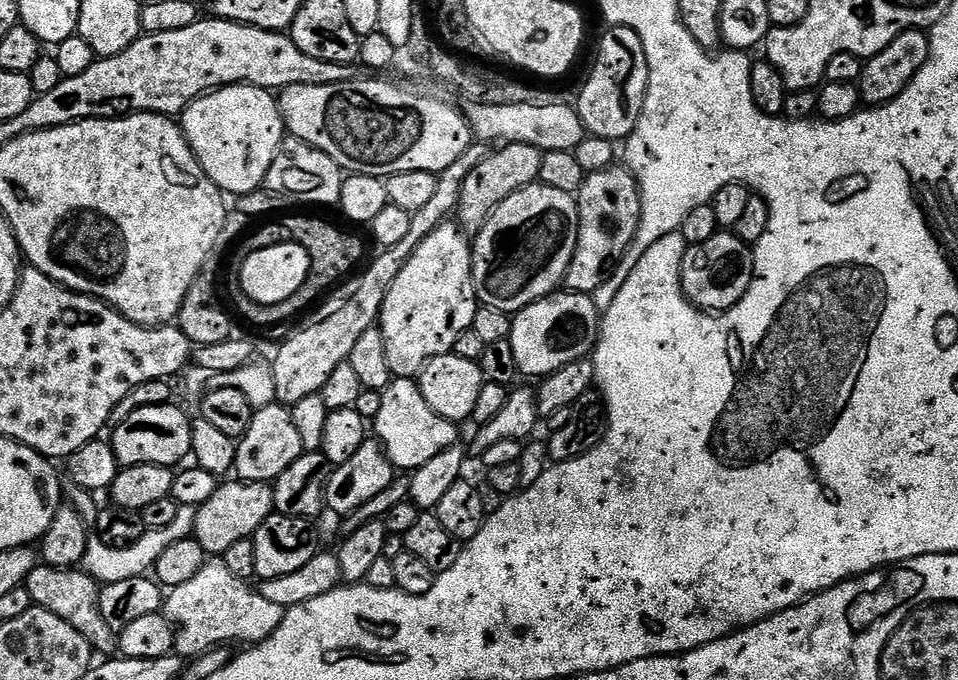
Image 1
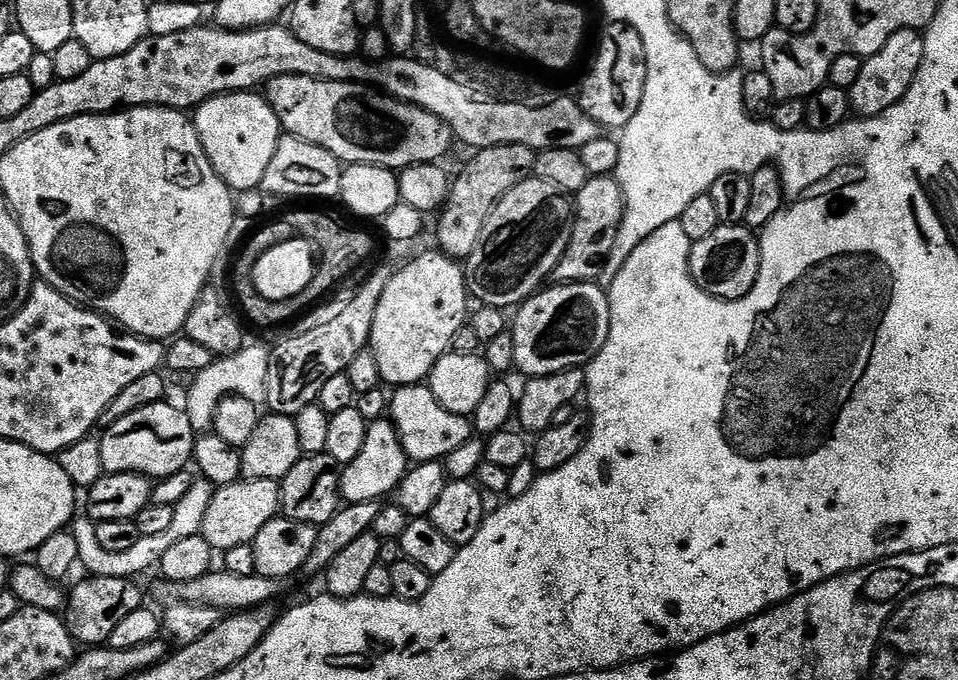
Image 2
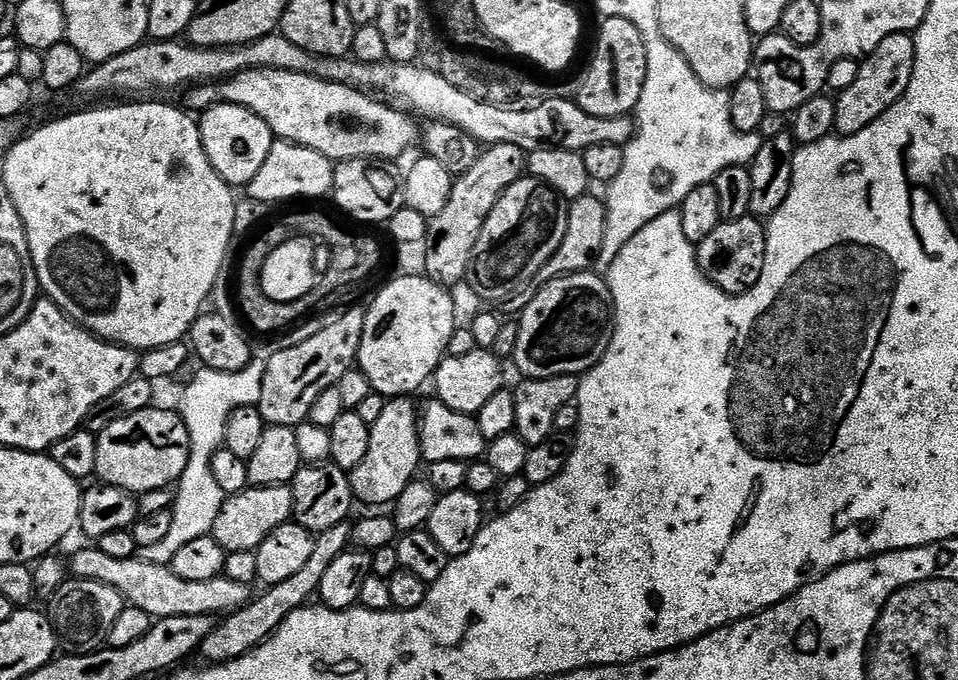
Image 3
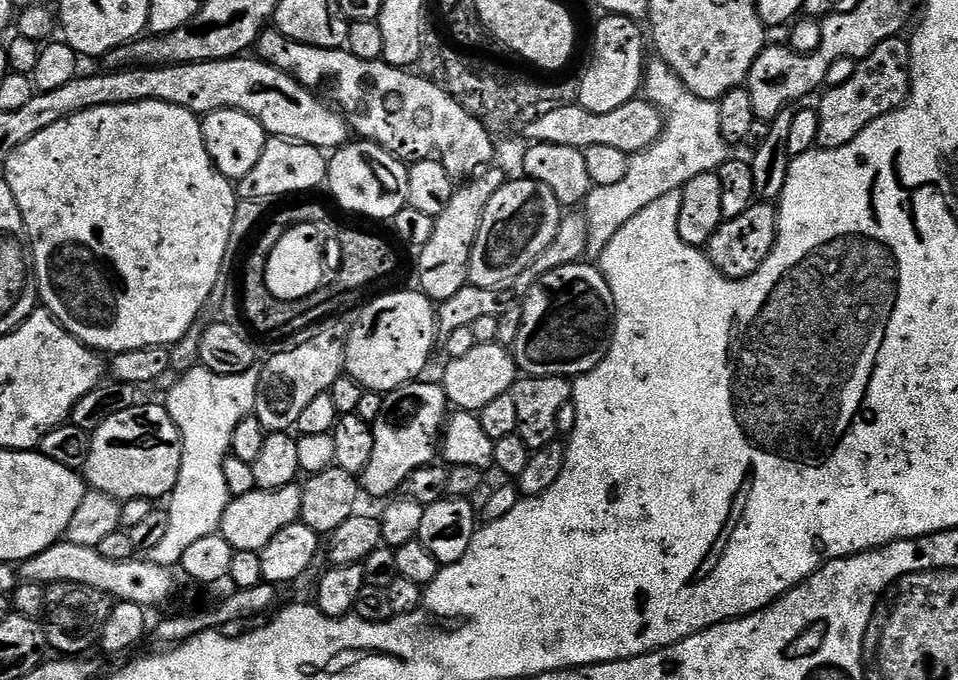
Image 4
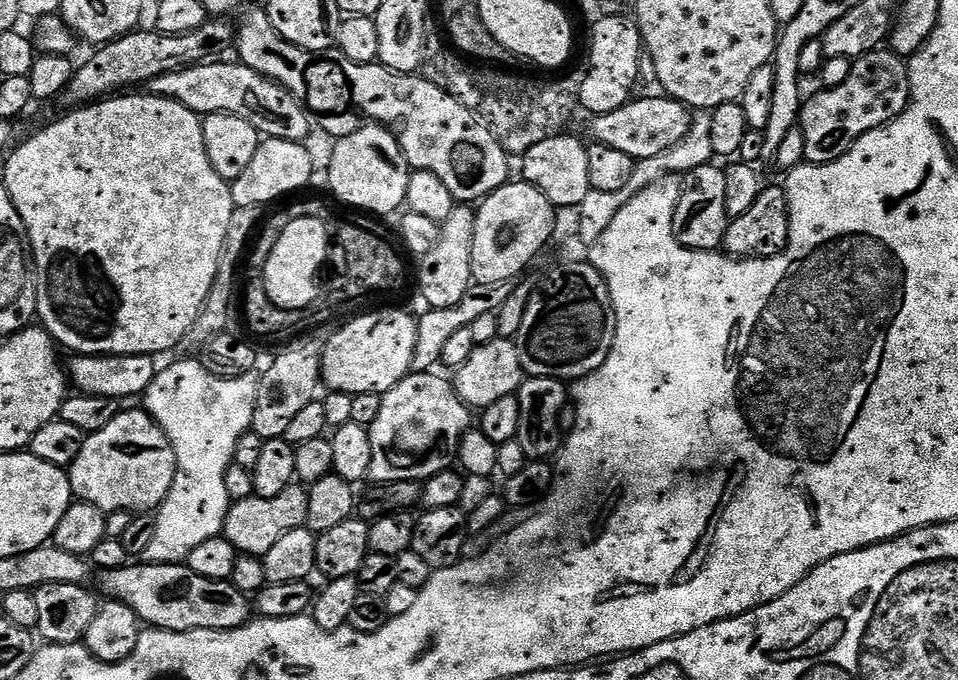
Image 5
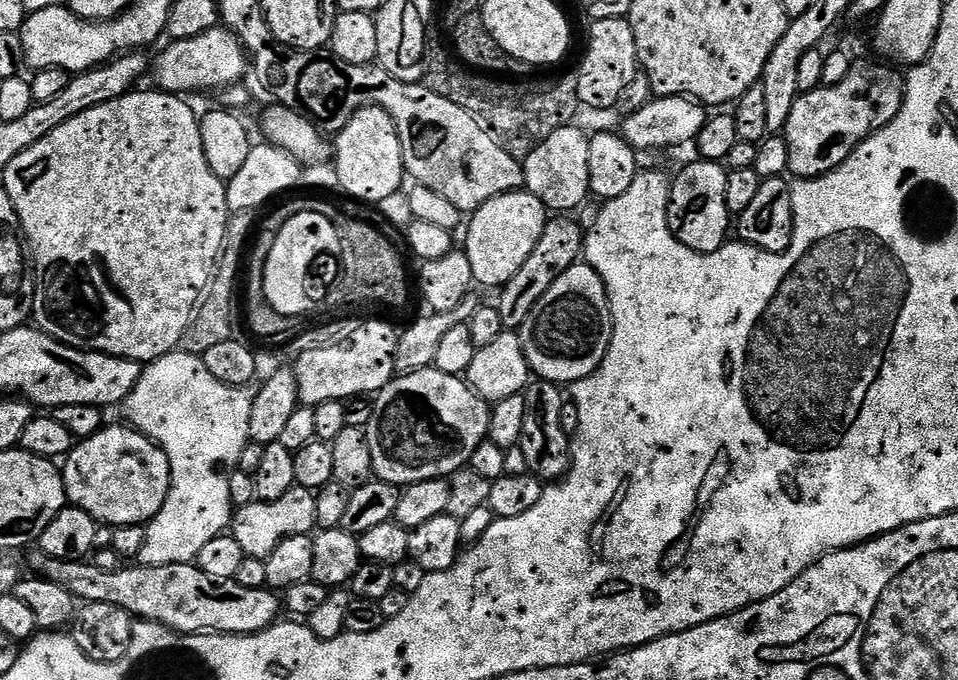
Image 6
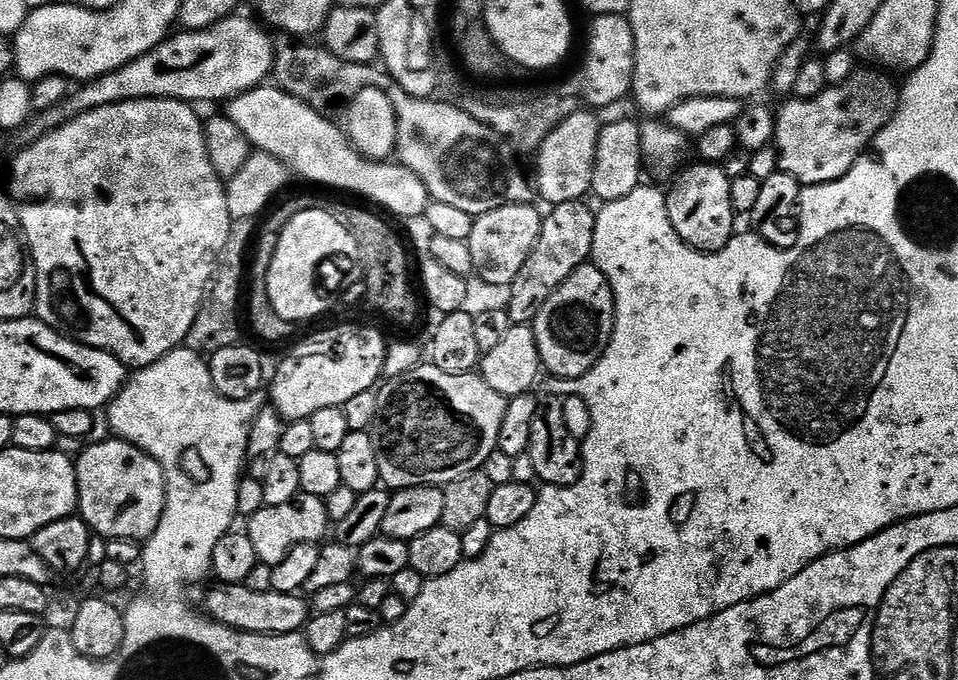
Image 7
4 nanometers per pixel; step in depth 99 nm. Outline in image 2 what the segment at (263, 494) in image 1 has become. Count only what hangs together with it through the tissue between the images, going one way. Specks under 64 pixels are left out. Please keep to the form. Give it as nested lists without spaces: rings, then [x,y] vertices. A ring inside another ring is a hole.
[[[235,480],[230,486],[222,486],[213,491],[210,506],[206,509],[206,518],[200,527],[200,535],[210,542],[210,546],[220,554],[228,552],[234,546],[251,544],[258,538],[258,530],[266,522],[281,515],[280,485],[275,480]]]

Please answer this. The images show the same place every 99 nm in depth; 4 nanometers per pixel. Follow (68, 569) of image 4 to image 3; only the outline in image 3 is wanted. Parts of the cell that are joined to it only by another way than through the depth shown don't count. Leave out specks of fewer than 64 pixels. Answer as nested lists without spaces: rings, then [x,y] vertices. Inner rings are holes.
[[[98,546],[80,548],[70,560],[70,572],[77,580],[97,580],[114,586],[118,594],[133,608],[146,610],[154,618],[161,616],[214,616],[235,612],[253,599],[254,592],[242,582],[230,582],[230,578],[218,575],[206,578],[206,582],[186,582],[178,578],[168,564],[155,564],[143,558],[110,558],[102,554]]]

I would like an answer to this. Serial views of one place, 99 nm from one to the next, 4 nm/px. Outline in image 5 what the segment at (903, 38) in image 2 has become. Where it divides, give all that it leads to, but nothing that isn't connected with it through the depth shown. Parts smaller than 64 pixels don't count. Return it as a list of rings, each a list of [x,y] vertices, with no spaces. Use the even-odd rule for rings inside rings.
[[[884,46],[852,61],[852,73],[850,78],[846,78],[846,82],[842,82],[842,86],[824,88],[819,91],[814,93],[809,100],[807,97],[803,101],[798,121],[798,126],[802,130],[802,142],[805,143],[804,159],[809,164],[829,164],[842,158],[842,154],[849,152],[854,142],[862,138],[862,134],[880,128],[889,120],[895,120],[896,117],[902,115],[908,109],[908,101],[912,98],[905,57],[899,56],[898,53]]]

